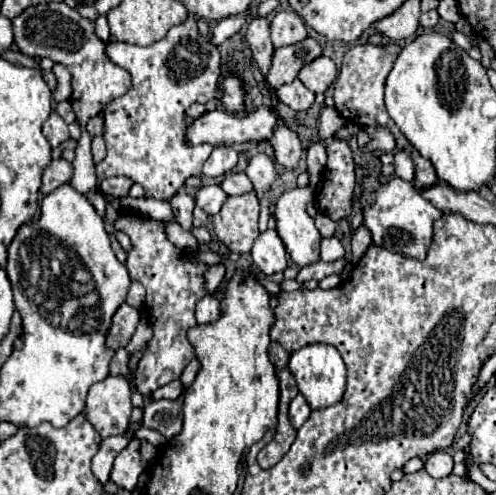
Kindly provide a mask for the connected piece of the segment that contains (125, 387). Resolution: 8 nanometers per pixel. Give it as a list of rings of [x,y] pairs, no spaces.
[[[109,374],[91,386],[85,412],[101,438],[125,434],[131,410],[131,386],[125,376]]]

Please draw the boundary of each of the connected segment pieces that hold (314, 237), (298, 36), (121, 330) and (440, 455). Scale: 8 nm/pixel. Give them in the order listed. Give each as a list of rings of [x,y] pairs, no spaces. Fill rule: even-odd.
[[[295,188],[285,192],[275,204],[277,232],[287,248],[291,260],[303,268],[319,262],[321,234],[315,228],[313,218],[307,214],[307,204],[313,200],[313,188]]]
[[[287,10],[287,12],[277,12],[275,18],[271,20],[271,40],[275,48],[297,44],[307,38],[305,22],[301,20],[299,14]]]
[[[121,304],[117,308],[117,312],[111,320],[111,328],[107,332],[107,346],[111,350],[127,346],[137,328],[137,322],[139,322],[139,312],[129,304]]]
[[[443,450],[427,454],[427,458],[425,458],[425,470],[433,478],[445,478],[445,476],[449,476],[451,470],[453,470],[453,458],[451,458],[451,454],[443,452]]]

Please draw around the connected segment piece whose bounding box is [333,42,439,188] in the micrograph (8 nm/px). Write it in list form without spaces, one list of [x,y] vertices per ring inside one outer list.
[[[357,44],[353,48],[349,48],[349,52],[343,56],[343,64],[341,64],[341,72],[333,84],[335,88],[335,108],[337,112],[349,122],[353,120],[357,126],[361,128],[367,128],[367,126],[383,126],[385,130],[389,130],[393,136],[395,136],[395,142],[397,142],[397,148],[411,154],[415,166],[417,166],[417,172],[415,172],[415,186],[417,188],[427,188],[431,184],[437,184],[439,178],[435,174],[435,168],[431,164],[431,160],[423,158],[411,144],[409,140],[401,134],[401,130],[395,126],[395,122],[389,118],[387,110],[385,110],[385,104],[383,104],[383,88],[385,88],[385,80],[387,80],[387,74],[391,72],[393,68],[393,62],[397,60],[401,52],[401,46],[397,44]]]

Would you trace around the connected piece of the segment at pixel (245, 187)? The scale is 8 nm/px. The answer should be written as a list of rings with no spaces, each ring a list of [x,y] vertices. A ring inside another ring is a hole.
[[[231,172],[231,174],[227,174],[227,176],[221,180],[219,186],[225,190],[225,194],[231,194],[231,196],[249,192],[249,190],[253,188],[251,180],[249,180],[243,172]]]

